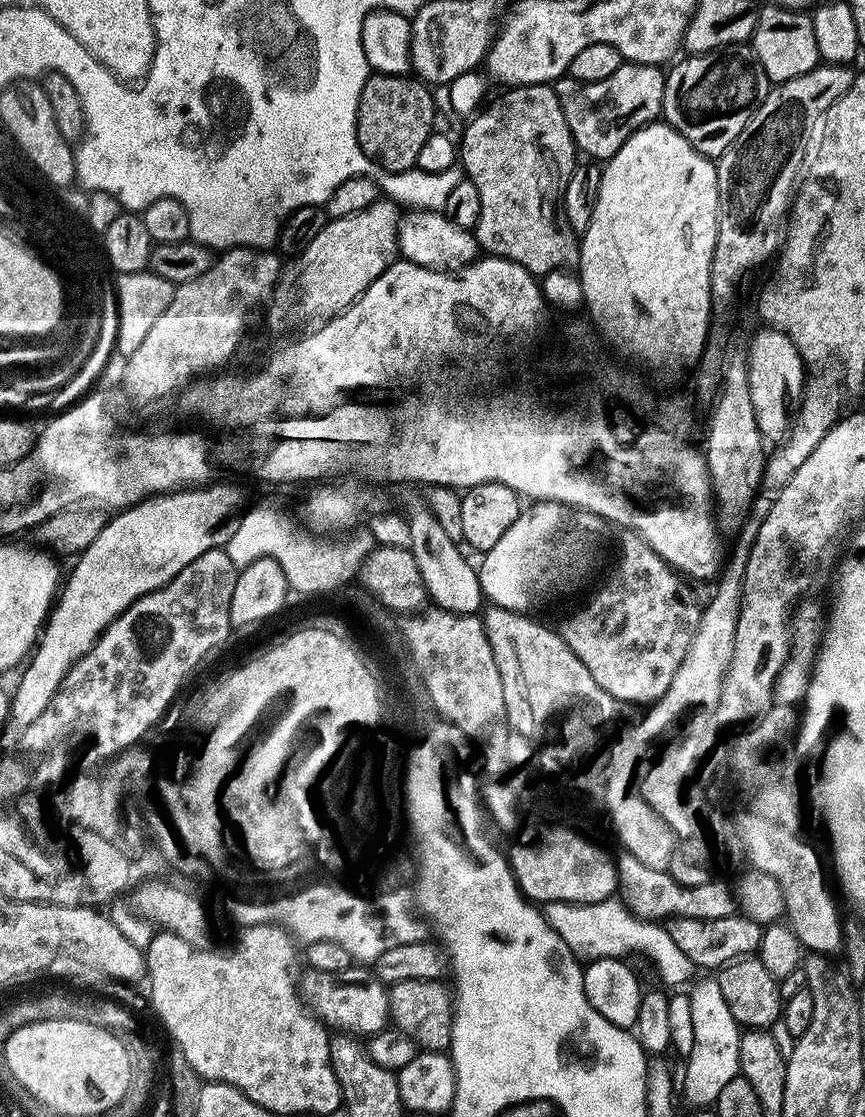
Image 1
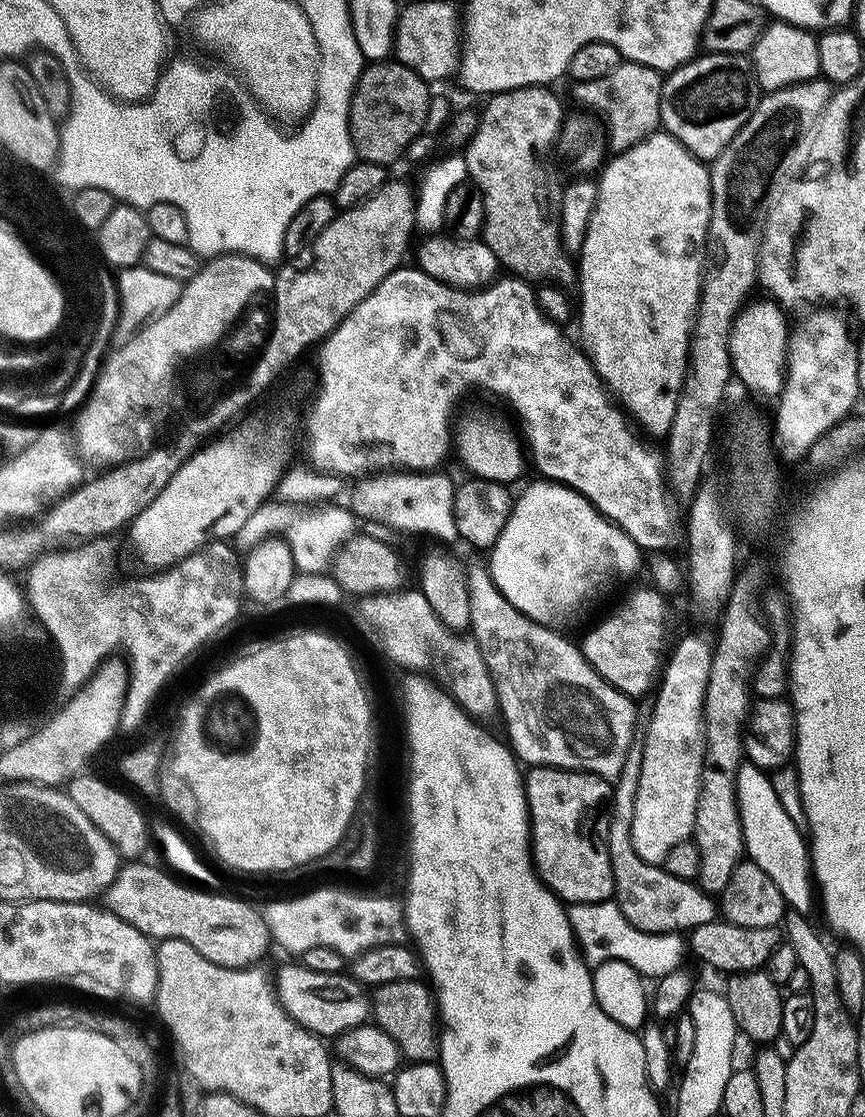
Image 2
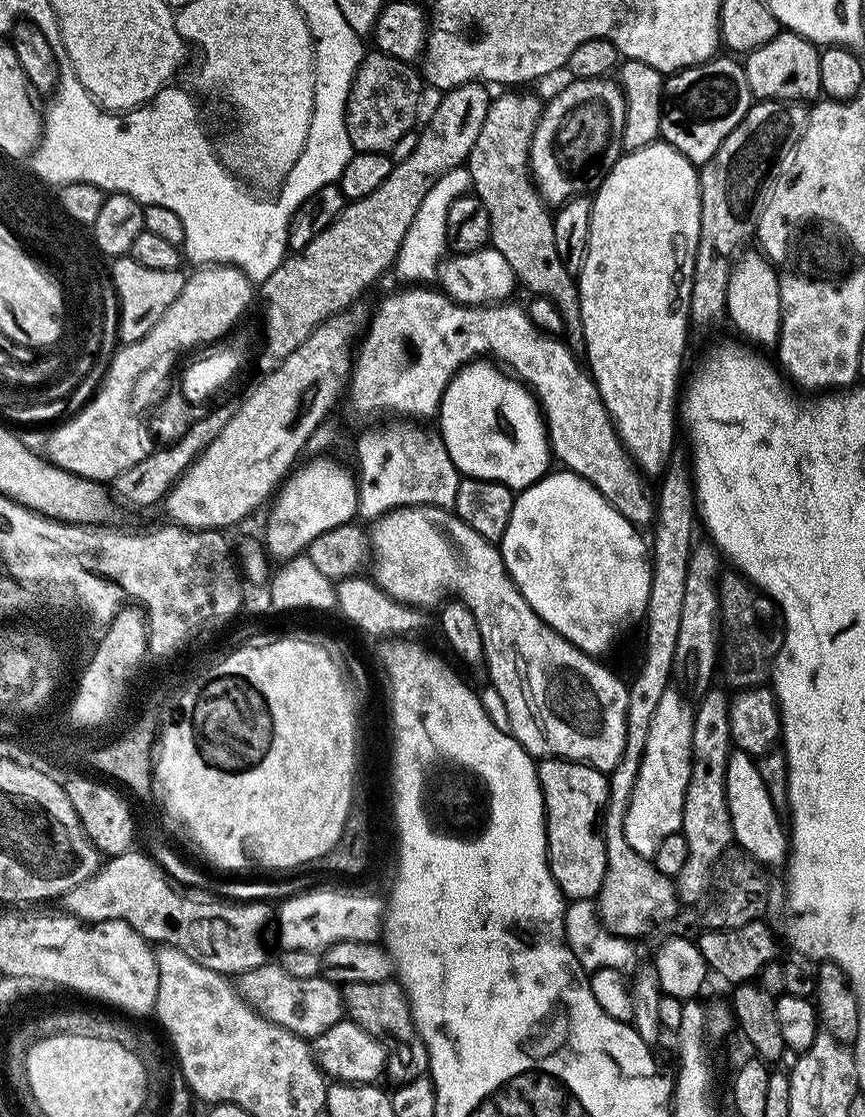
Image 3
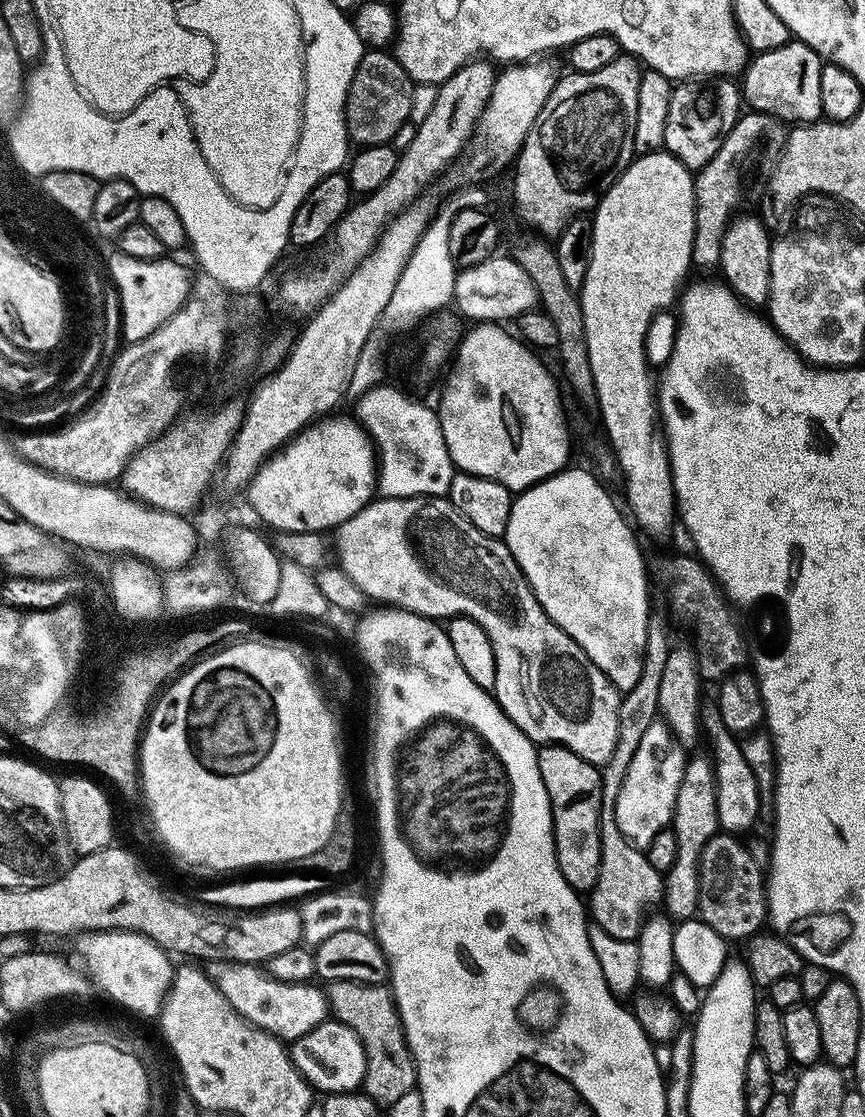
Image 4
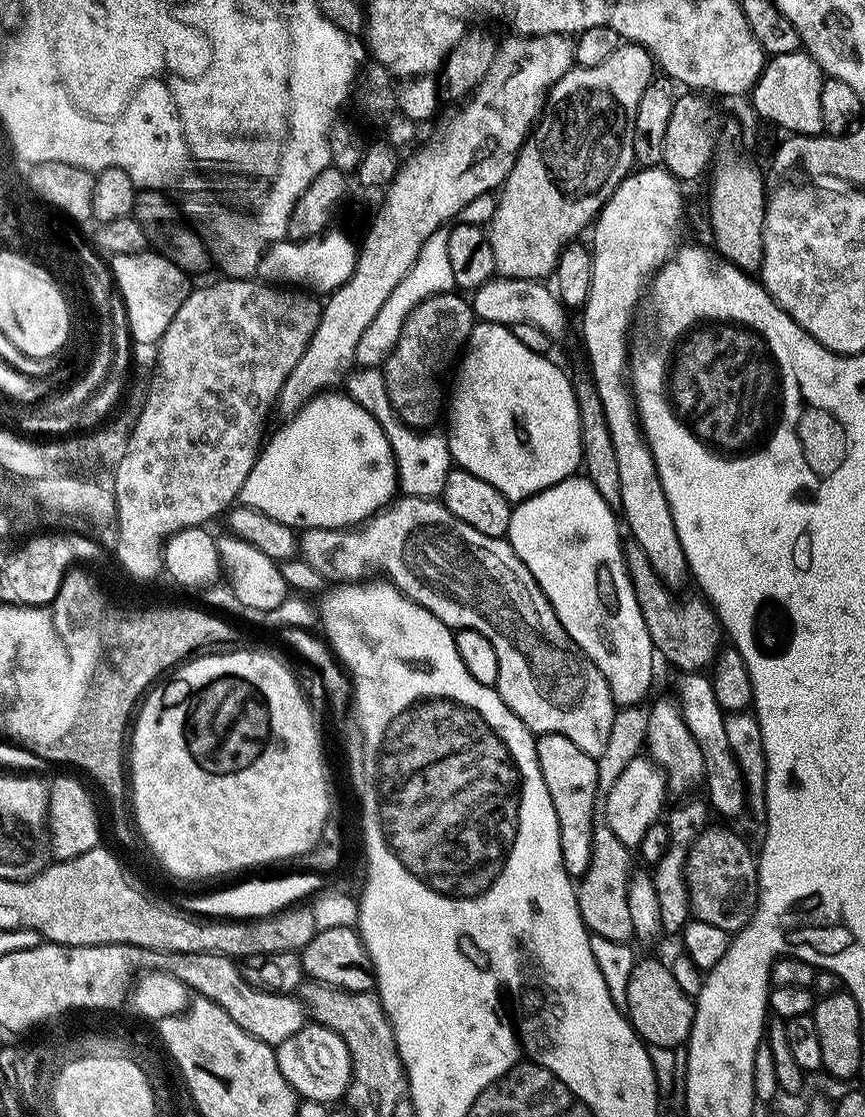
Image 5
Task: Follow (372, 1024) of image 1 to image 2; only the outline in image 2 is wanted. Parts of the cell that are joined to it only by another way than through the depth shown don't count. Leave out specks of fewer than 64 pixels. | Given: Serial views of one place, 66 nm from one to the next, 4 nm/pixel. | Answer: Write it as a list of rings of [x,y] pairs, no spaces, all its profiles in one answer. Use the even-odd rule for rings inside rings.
[[[303,963],[288,964],[275,977],[276,995],[288,1016],[298,1022],[307,1032],[321,1038],[339,1038],[350,1030],[365,1027],[373,1015],[373,1001],[370,992],[359,984],[355,975],[318,974],[305,968]]]

